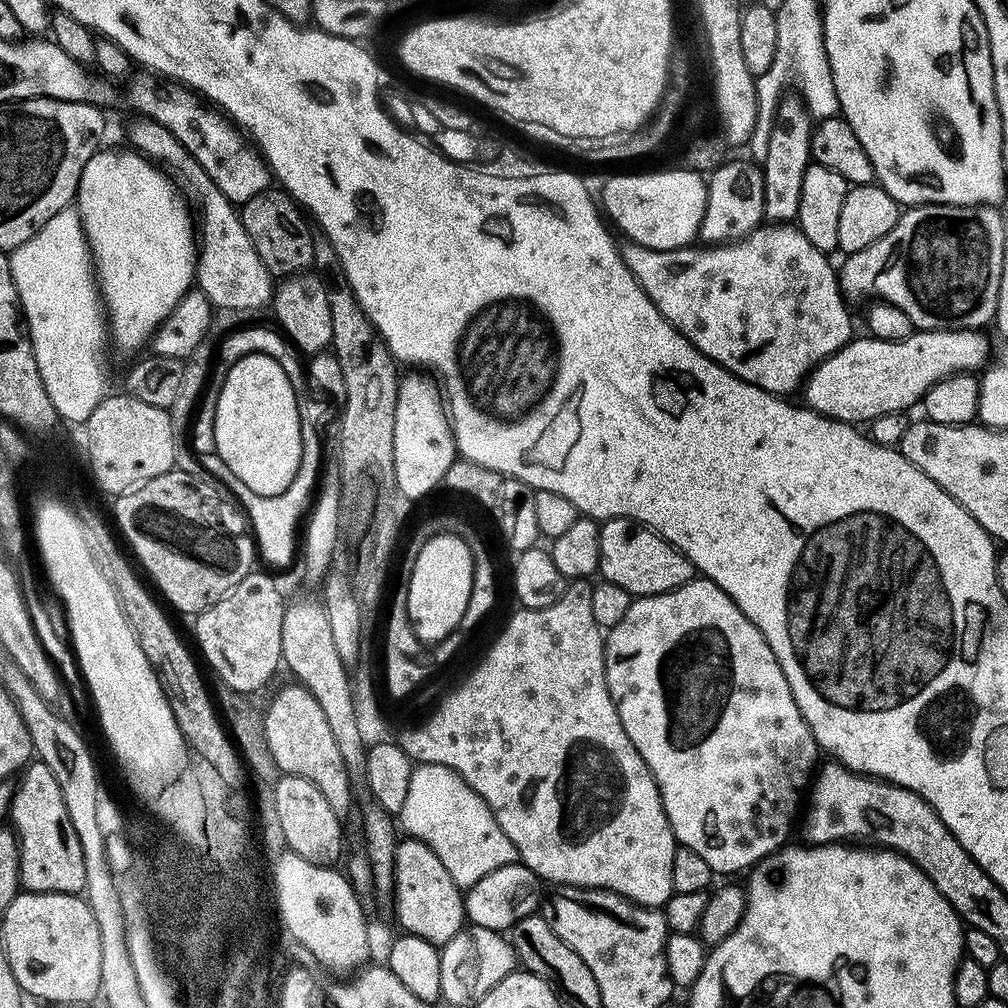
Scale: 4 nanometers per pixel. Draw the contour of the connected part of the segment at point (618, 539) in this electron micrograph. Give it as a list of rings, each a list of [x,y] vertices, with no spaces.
[[[613,518],[600,524],[600,571],[599,575],[605,580],[614,582],[614,586],[622,586],[633,598],[638,596],[657,596],[663,592],[672,592],[681,588],[693,579],[692,563],[670,542],[663,540],[651,528],[637,524],[635,520],[627,518]]]

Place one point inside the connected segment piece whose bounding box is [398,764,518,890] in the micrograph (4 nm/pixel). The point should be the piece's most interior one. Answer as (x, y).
(440, 809)

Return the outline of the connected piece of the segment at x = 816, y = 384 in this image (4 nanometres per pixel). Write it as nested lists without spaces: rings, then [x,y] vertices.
[[[953,326],[950,328],[916,330],[913,331],[912,335],[902,338],[901,340],[877,340],[875,338],[859,340],[859,338],[853,338],[849,340],[844,347],[837,350],[833,356],[828,356],[818,367],[809,372],[807,380],[805,380],[802,385],[802,393],[804,392],[803,403],[811,408],[813,412],[817,412],[823,416],[829,416],[832,420],[840,420],[843,424],[851,424],[853,426],[863,425],[863,420],[865,420],[865,422],[876,420],[882,414],[904,412],[905,410],[908,410],[908,407],[910,407],[911,404],[919,405],[921,401],[923,401],[924,395],[928,393],[929,388],[935,386],[939,380],[944,380],[947,376],[979,373],[990,360],[990,357],[988,357],[988,340],[983,336],[984,334],[983,331],[975,328],[958,328]]]

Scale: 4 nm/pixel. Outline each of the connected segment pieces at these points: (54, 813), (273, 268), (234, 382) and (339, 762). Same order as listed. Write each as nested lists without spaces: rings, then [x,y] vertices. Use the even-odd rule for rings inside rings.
[[[39,760],[29,763],[22,775],[9,805],[10,821],[19,841],[20,886],[34,893],[81,893],[85,886],[83,848],[72,828],[60,786],[48,766]]]
[[[283,190],[259,192],[254,198],[239,205],[238,211],[242,226],[245,227],[246,234],[254,244],[254,250],[273,277],[287,278],[313,267],[313,229],[300,205],[287,192]],[[307,223],[310,229],[308,229]]]
[[[252,353],[244,355],[238,362],[232,364],[230,370],[222,378],[220,397],[214,418],[215,455],[220,457],[226,466],[254,494],[273,496],[282,494],[290,482],[294,482],[294,474],[298,474],[298,462],[302,458],[302,446],[306,437],[300,433],[300,413],[302,405],[296,399],[292,383],[278,362],[269,355]]]
[[[303,686],[295,687],[282,689],[273,698],[268,712],[263,713],[264,733],[270,754],[274,754],[274,762],[281,773],[301,776],[314,782],[332,808],[343,810],[352,792],[348,782],[350,769],[338,750],[338,744],[334,742],[334,734],[330,734],[330,722],[326,722],[326,714],[322,714],[322,706],[318,706],[314,694],[310,694]]]

